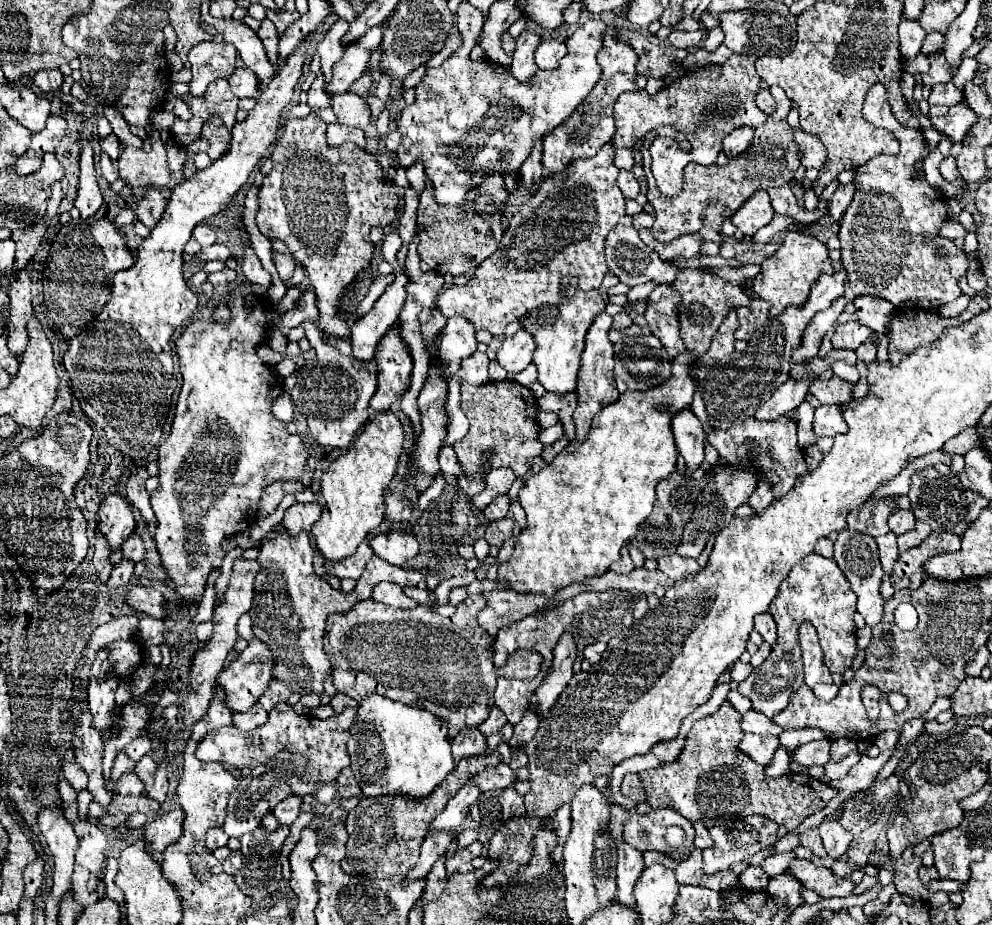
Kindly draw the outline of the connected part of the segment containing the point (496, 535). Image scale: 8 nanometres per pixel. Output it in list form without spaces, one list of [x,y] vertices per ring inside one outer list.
[[[504,517],[504,519],[498,519],[498,521],[488,523],[488,527],[484,529],[484,539],[486,539],[488,545],[490,545],[490,553],[488,553],[488,557],[482,561],[482,567],[476,569],[476,577],[478,577],[478,579],[484,579],[484,577],[486,577],[488,565],[492,565],[492,563],[496,561],[498,551],[500,551],[502,543],[512,535],[512,529],[514,529],[514,519],[510,519],[510,517]]]

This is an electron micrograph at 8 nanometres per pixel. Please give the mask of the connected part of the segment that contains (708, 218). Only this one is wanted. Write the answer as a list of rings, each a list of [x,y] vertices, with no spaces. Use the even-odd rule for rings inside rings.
[[[772,85],[770,93],[776,99],[776,111],[772,115],[768,115],[764,125],[754,129],[754,139],[752,139],[750,147],[744,153],[740,153],[740,157],[734,157],[726,167],[718,167],[718,165],[702,167],[696,163],[688,163],[688,167],[684,169],[684,189],[674,199],[666,199],[654,185],[649,152],[652,137],[672,137],[684,151],[690,151],[690,143],[686,141],[684,133],[680,133],[674,127],[660,127],[656,131],[650,131],[644,137],[641,153],[644,173],[648,177],[648,193],[646,195],[648,195],[648,203],[656,211],[652,235],[658,241],[672,241],[672,239],[688,235],[688,233],[698,233],[702,227],[720,231],[722,221],[732,217],[756,191],[770,189],[770,187],[784,187],[794,179],[794,173],[800,165],[800,155],[798,155],[798,147],[792,141],[790,125],[786,123],[786,115],[792,107],[792,101],[786,97],[786,93],[778,85],[776,87]]]

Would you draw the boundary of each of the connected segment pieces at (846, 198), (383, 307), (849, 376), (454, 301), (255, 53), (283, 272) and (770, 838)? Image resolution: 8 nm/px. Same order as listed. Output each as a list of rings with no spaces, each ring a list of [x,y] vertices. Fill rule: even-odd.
[[[850,183],[850,185],[840,185],[840,187],[834,191],[834,195],[832,195],[832,199],[830,199],[830,205],[828,205],[828,209],[830,209],[830,219],[832,219],[832,221],[840,221],[840,219],[842,219],[844,211],[848,209],[848,205],[850,205],[850,201],[852,201],[852,193],[854,193],[854,185],[852,185],[852,183]]]
[[[398,267],[394,269],[394,273],[396,281],[382,293],[382,297],[374,303],[374,307],[352,325],[350,341],[352,341],[352,357],[356,361],[372,361],[378,341],[398,321],[398,315],[406,299],[404,285],[408,283],[408,279],[404,271]]]
[[[836,361],[836,365],[832,365],[832,371],[840,379],[846,379],[850,383],[858,383],[858,371],[856,371],[856,367],[852,367],[852,365],[844,363],[844,361]]]
[[[612,141],[596,153],[596,157],[588,157],[584,161],[572,161],[564,173],[554,173],[540,181],[540,189],[528,197],[528,201],[516,211],[510,221],[504,237],[492,257],[488,257],[472,279],[466,285],[454,285],[444,289],[438,295],[436,309],[444,317],[464,315],[476,329],[486,329],[494,337],[502,335],[510,321],[516,321],[528,309],[543,304],[556,305],[560,301],[560,279],[576,275],[582,291],[598,289],[602,285],[604,275],[608,273],[608,265],[604,261],[604,241],[606,235],[616,227],[620,217],[624,215],[624,195],[616,183],[618,167],[614,165],[616,147]]]
[[[202,3],[200,13],[202,13],[202,19],[206,23],[210,23],[212,27],[218,29],[218,33],[224,37],[226,43],[232,43],[238,49],[242,61],[246,63],[248,69],[252,69],[258,75],[260,83],[266,83],[266,81],[270,81],[276,75],[274,67],[270,65],[270,61],[266,57],[266,51],[262,47],[260,37],[244,21],[234,19],[234,17],[230,17],[230,19],[216,19],[216,17],[210,15],[208,3]]]
[[[272,251],[272,261],[274,261],[276,269],[278,269],[280,279],[282,279],[284,283],[288,283],[288,281],[292,279],[292,275],[294,275],[294,269],[296,269],[294,257],[284,255],[284,253],[280,253],[280,251]]]
[[[760,821],[760,849],[772,847],[778,841],[778,825],[768,825],[768,821]]]

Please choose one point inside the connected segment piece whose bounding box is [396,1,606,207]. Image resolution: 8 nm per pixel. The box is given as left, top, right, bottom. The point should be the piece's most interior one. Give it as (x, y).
(442, 128)

